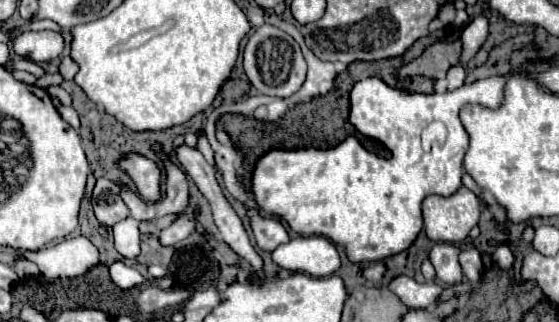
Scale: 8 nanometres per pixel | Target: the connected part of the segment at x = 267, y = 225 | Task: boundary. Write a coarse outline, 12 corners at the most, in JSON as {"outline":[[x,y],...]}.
{"outline":[[247,209],[253,237],[263,251],[291,239],[279,219]]}

